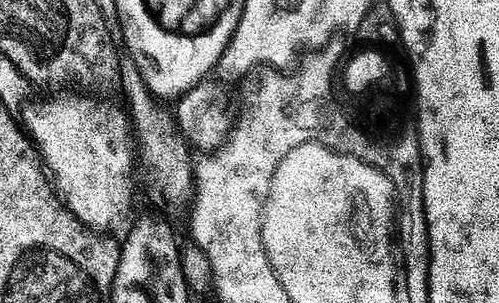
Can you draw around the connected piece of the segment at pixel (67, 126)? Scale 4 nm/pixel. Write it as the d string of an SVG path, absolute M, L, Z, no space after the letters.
M65 99L62 103L49 103L46 107L38 106L35 110L30 112L27 122L29 121L29 127L27 123L28 132L31 134L31 138L43 160L44 166L47 168L48 174L55 182L55 187L62 195L64 202L67 204L70 211L77 216L78 219L88 224L94 229L105 229L112 219L117 219L125 210L129 207L129 198L133 195L133 159L135 163L135 155L129 152L129 139L131 143L130 126L127 124L127 119L121 115L112 115L109 111L104 111L101 107L89 107L81 101L71 101Z

